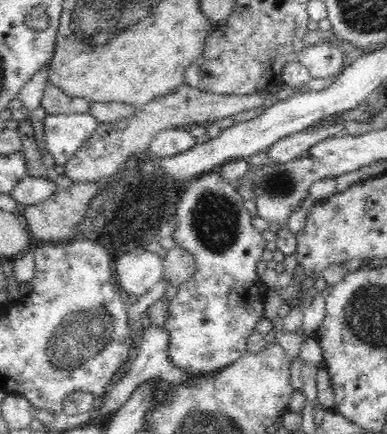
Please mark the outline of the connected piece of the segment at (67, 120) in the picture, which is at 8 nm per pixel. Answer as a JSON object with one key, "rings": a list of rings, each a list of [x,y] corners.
{"rings":[[[90,112],[47,114],[42,121],[46,150],[51,152],[56,164],[62,165],[77,154],[100,124]]]}

